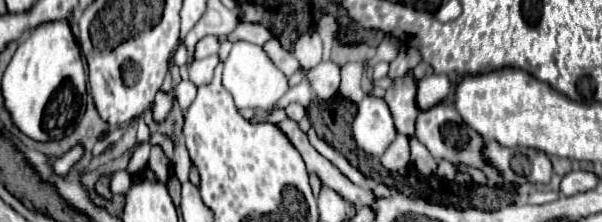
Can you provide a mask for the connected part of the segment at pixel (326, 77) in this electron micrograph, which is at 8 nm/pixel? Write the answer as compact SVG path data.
M324 61L318 67L306 71L308 81L314 87L314 93L322 101L330 101L332 97L338 95L340 89L340 67L332 61Z

